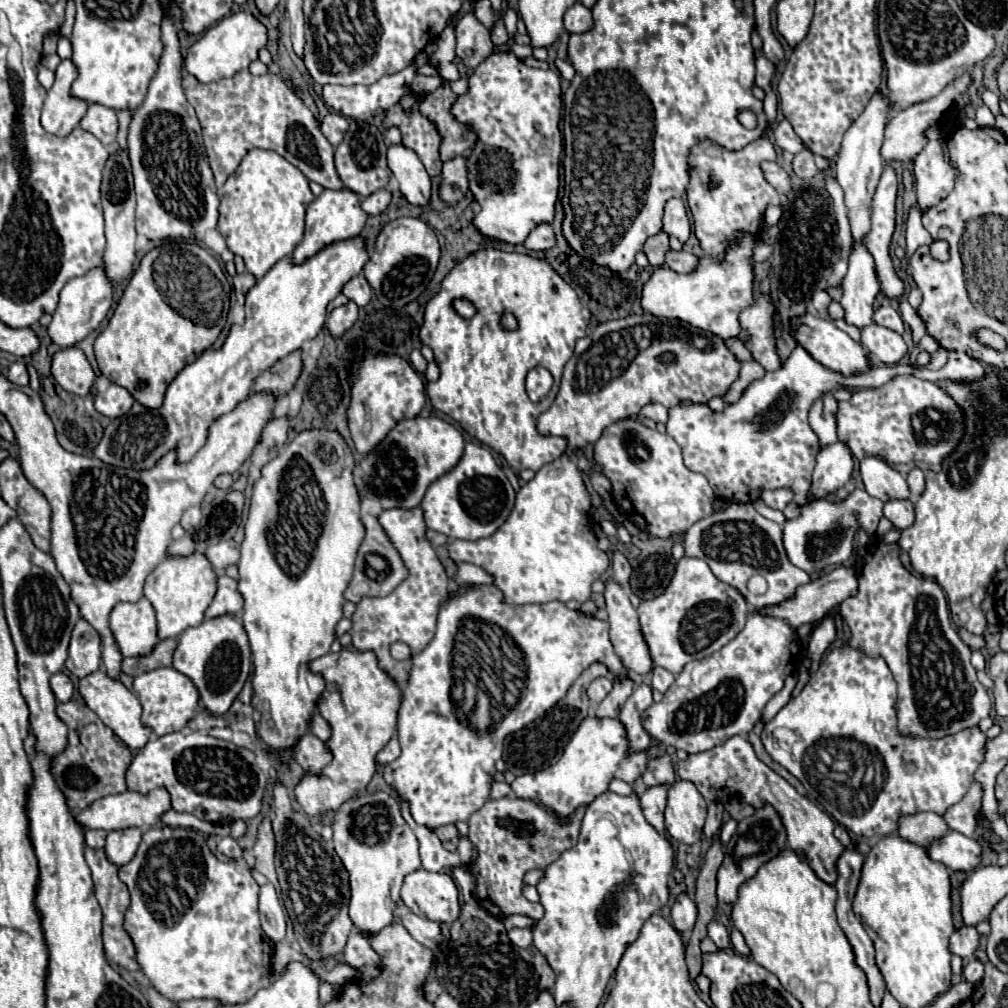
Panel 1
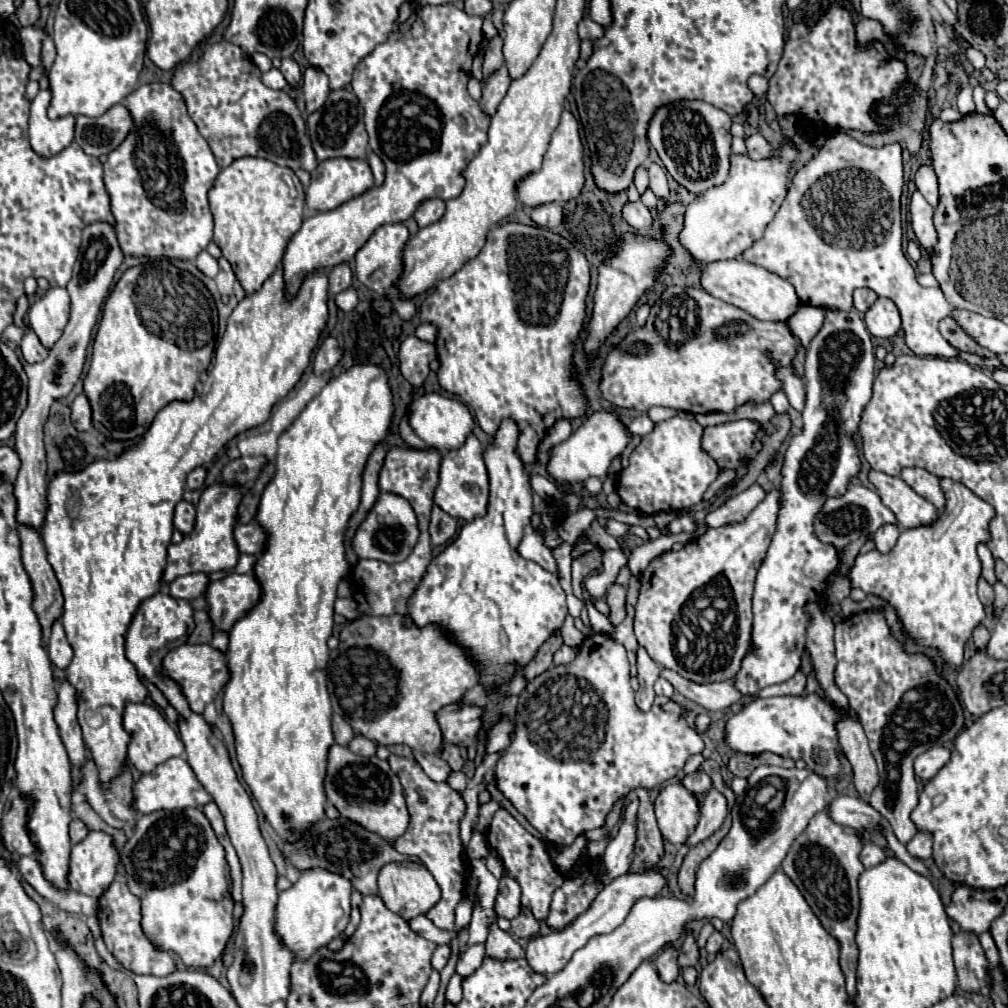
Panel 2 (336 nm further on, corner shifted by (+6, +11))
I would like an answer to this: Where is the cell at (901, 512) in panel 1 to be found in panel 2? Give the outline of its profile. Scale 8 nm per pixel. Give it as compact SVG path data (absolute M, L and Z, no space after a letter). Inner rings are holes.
M884 524L882 528L878 528L878 532L874 534L874 542L876 542L876 550L880 552L890 552L896 544L900 536L900 528L896 524Z

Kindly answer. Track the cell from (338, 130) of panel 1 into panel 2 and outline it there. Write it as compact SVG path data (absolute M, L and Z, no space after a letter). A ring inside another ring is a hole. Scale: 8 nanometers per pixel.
M306 68L304 70L304 84L302 84L302 92L304 92L304 100L306 100L306 110L312 114L318 108L322 108L322 104L326 102L330 88L328 88L328 78L320 68Z

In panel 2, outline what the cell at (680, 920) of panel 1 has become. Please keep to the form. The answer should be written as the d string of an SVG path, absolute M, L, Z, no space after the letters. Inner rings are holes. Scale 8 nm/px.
M664 948L656 958L654 958L656 970L664 982L674 982L680 968L678 968L678 948Z

